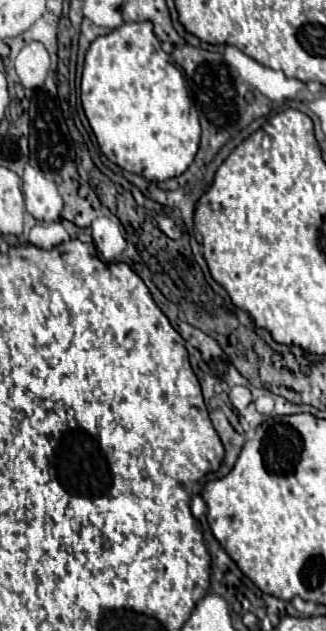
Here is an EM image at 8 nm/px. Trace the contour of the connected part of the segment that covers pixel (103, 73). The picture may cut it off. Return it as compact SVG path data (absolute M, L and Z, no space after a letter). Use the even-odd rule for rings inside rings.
M140 21L140 23L124 23L120 25L118 29L110 31L108 35L102 35L98 39L94 39L86 51L86 61L84 61L84 71L82 71L82 85L80 85L82 93L80 93L80 101L82 101L82 107L84 107L84 113L88 117L88 123L98 139L98 145L100 145L100 151L110 159L114 161L116 165L120 165L122 169L128 169L130 173L138 173L146 179L158 179L158 181L164 181L164 179L170 179L170 177L176 177L180 173L184 173L188 169L188 165L192 163L196 151L199 149L200 137L201 137L201 125L193 101L190 105L190 96L188 89L186 88L186 80L181 71L178 71L178 67L174 65L172 57L168 53L164 53L160 49L160 41L156 39L154 31L152 31L152 23L148 21Z

